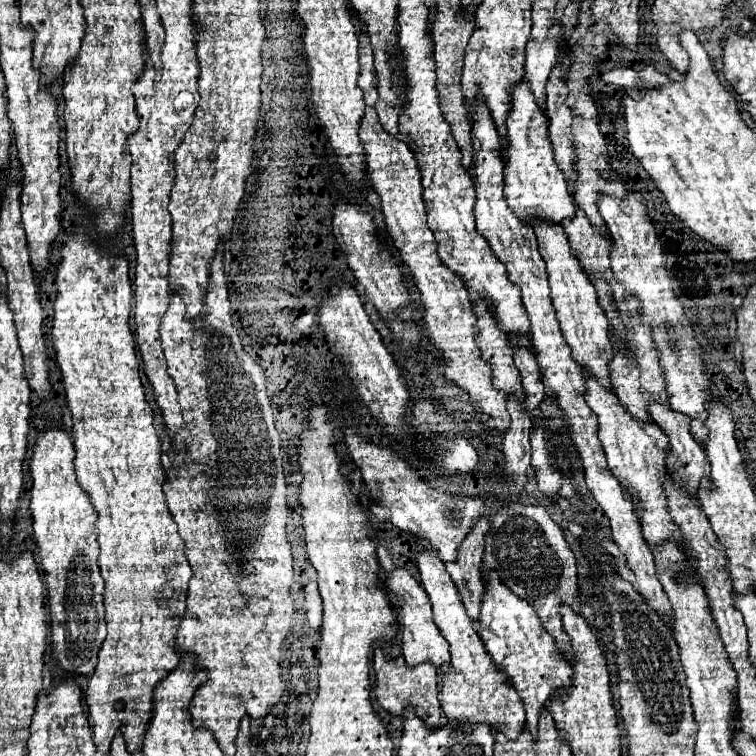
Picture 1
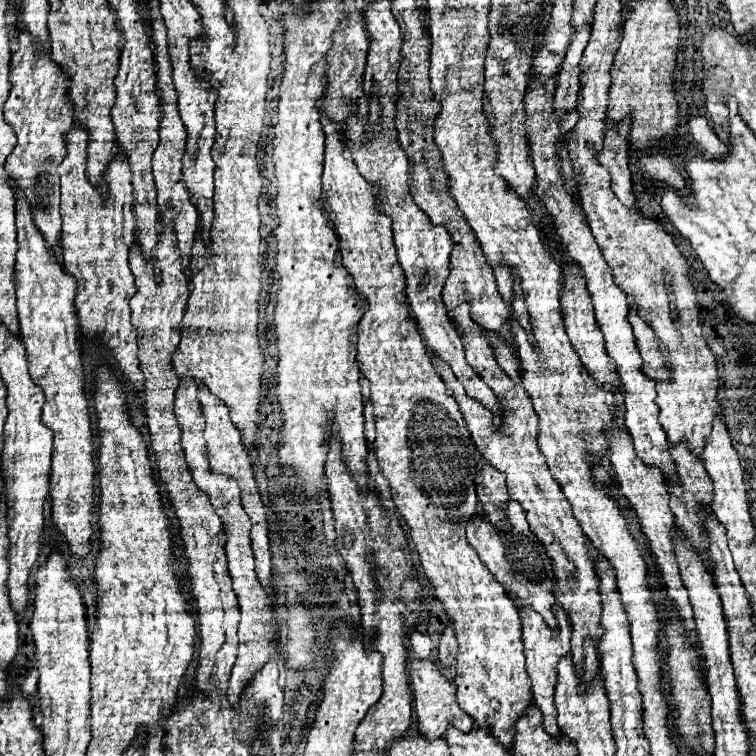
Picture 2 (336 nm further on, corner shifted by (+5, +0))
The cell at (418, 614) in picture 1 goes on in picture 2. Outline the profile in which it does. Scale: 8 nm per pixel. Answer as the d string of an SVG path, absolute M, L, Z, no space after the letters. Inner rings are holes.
M418 659L410 663L410 681L414 691L414 711L418 717L418 729L420 735L426 739L440 739L446 735L446 729L454 725L460 731L472 731L474 721L468 713L464 713L456 703L456 687L442 675L438 663L432 663L430 659Z

